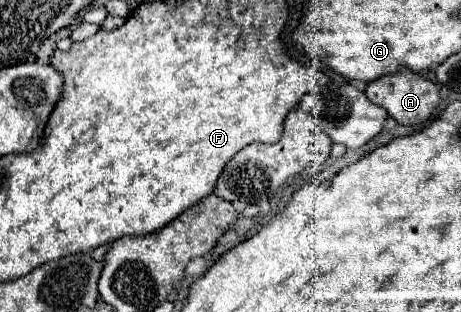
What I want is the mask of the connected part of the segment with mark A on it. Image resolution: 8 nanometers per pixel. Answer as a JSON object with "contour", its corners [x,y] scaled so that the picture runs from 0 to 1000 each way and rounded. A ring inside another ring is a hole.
{"contour":[[[868,221],[859,234],[833,240],[816,260],[803,260],[794,279],[794,311],[816,330],[829,337],[846,375],[855,375],[868,401],[911,401],[920,388],[933,381],[933,369],[941,362],[941,349],[954,330],[954,272],[937,266],[933,253],[920,253],[915,240],[889,228],[889,221]]]}

